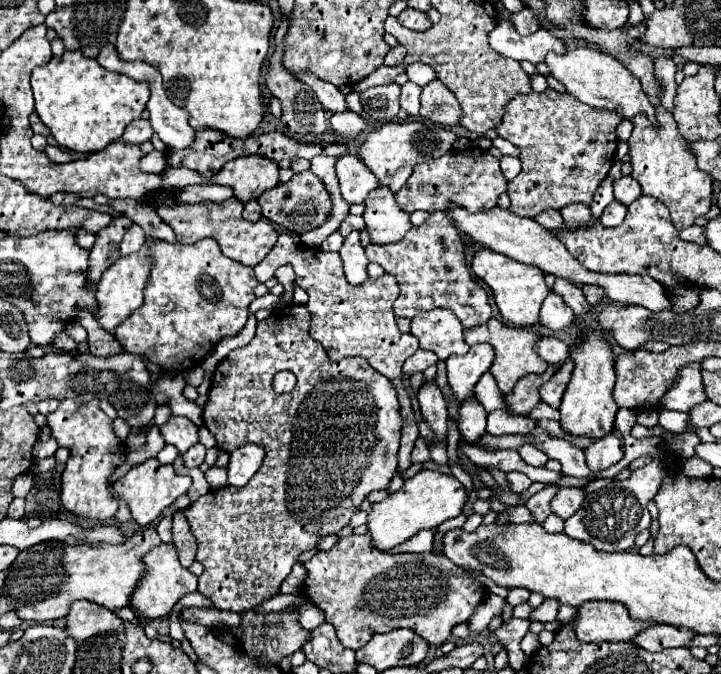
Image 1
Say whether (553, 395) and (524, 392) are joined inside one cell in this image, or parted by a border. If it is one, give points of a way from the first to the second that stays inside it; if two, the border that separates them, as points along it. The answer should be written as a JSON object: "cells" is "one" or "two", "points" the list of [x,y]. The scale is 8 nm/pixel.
{"cells":"two","points":[[541,401],[541,396],[539,393],[540,386],[542,386],[542,384],[544,384],[545,381],[551,380],[551,377],[556,373],[557,367]]}

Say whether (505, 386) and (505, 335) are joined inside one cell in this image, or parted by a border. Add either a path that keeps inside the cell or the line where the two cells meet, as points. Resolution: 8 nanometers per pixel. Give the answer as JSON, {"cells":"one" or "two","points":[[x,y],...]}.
{"cells":"one","points":[[512,360]]}

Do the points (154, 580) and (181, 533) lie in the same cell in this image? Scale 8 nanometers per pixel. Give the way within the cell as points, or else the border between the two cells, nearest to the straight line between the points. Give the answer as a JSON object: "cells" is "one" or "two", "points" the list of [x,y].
{"cells":"two","points":[[173,545],[176,547],[180,564],[182,564],[183,567],[189,568]]}

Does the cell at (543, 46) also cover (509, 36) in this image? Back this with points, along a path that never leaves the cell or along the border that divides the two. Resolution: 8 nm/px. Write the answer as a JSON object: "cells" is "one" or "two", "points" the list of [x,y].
{"cells":"one","points":[[526,47],[502,43]]}

